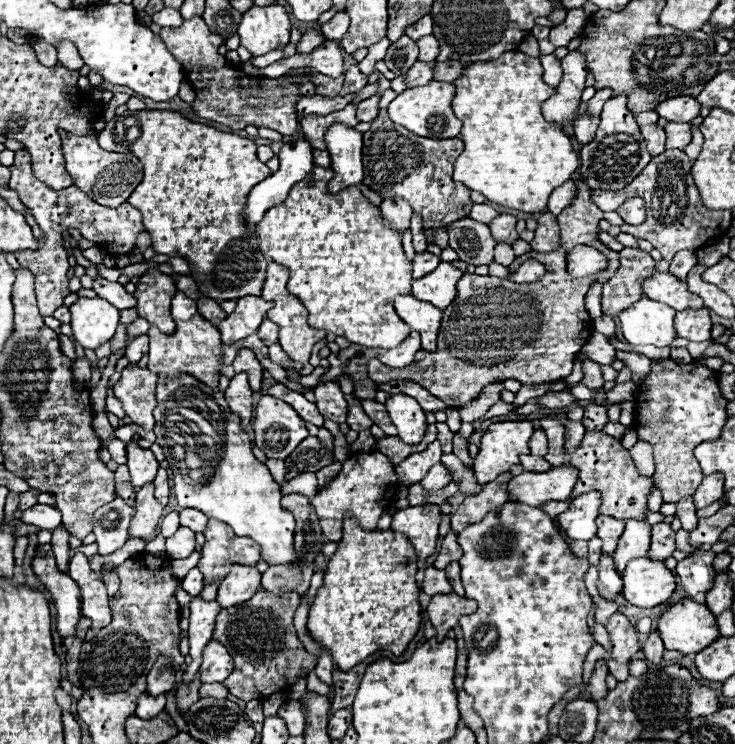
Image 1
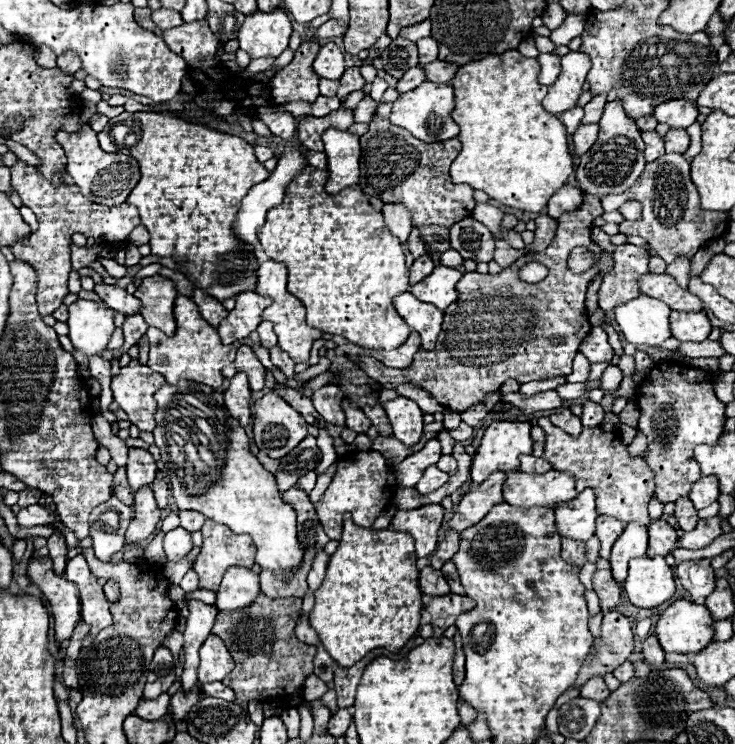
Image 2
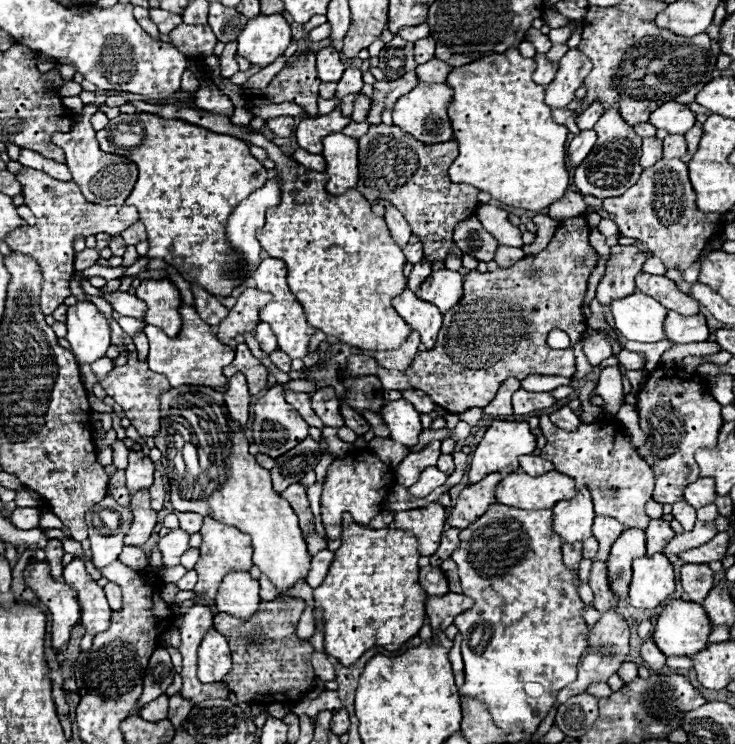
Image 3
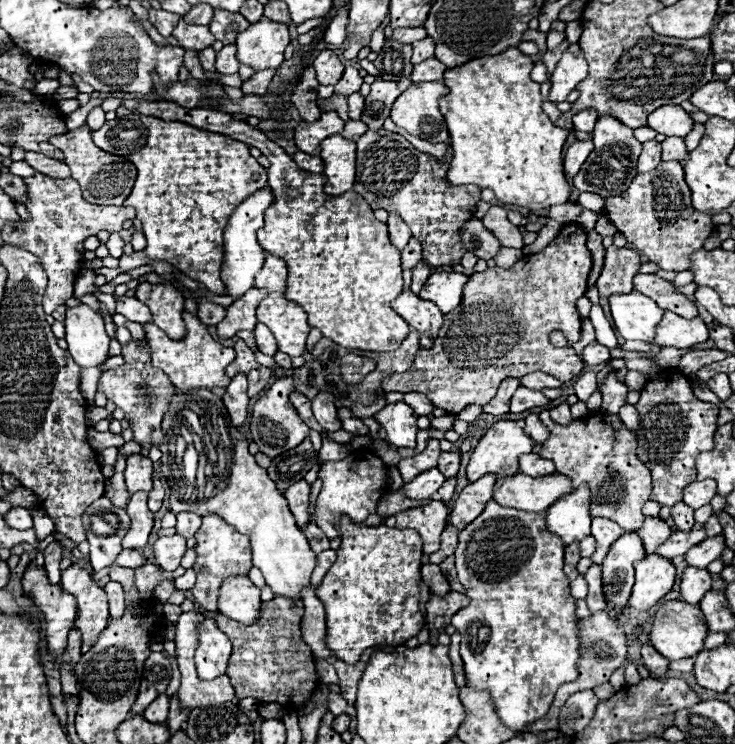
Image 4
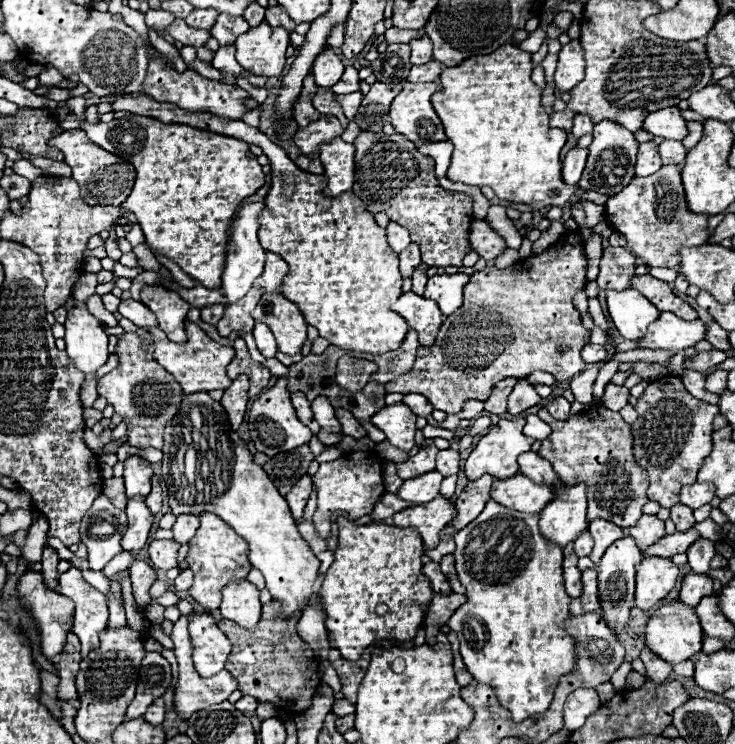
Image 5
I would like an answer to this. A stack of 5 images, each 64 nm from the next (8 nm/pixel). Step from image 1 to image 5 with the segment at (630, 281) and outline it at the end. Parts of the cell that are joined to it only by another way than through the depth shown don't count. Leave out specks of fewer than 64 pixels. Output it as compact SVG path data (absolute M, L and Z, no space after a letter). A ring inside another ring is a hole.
M604 248L604 256L600 260L600 274L596 278L600 290L628 290L630 278L636 270L636 258L626 248Z

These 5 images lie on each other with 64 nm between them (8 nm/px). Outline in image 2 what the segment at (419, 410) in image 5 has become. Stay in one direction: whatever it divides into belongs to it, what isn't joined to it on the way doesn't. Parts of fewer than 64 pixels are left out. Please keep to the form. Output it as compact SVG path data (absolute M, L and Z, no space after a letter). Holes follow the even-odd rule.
M402 384L402 386L396 386L394 388L400 396L406 396L406 398L410 398L410 400L414 400L420 408L422 408L422 412L426 412L426 414L434 414L434 412L444 412L444 406L440 404L440 402L436 402L426 390L422 390L422 388L418 388L418 386L412 386L412 384Z

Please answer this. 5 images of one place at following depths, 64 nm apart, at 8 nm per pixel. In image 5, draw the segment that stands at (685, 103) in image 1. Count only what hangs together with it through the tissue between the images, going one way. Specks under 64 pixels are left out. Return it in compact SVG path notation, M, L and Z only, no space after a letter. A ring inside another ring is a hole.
M670 106L666 110L656 110L650 114L642 126L644 130L652 132L654 136L670 138L670 140L682 140L688 130L686 130L686 120L680 114L678 106Z

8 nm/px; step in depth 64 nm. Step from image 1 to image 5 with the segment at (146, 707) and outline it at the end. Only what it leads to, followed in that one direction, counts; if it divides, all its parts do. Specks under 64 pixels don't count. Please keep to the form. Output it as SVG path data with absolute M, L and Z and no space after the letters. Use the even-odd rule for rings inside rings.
M158 698L158 700L154 700L154 704L146 710L144 720L146 720L148 724L158 726L158 724L162 724L162 722L164 722L164 714L166 714L166 704L164 704L164 698Z

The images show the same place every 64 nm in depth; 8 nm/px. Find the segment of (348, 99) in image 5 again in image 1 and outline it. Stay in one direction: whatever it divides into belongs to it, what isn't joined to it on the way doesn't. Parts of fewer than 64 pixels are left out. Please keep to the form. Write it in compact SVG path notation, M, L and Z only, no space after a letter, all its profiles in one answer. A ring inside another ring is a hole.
M370 96L370 98L362 100L358 104L358 120L360 122L372 122L380 114L378 102L380 102L380 96Z

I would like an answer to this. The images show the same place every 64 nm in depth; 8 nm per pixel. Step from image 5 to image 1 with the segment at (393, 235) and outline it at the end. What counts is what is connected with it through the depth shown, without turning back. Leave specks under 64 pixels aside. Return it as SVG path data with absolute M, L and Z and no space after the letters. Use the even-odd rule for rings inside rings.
M382 200L380 204L380 210L382 210L382 216L386 220L390 220L390 224L398 230L398 232L404 232L410 224L410 216L412 216L412 208L406 200Z

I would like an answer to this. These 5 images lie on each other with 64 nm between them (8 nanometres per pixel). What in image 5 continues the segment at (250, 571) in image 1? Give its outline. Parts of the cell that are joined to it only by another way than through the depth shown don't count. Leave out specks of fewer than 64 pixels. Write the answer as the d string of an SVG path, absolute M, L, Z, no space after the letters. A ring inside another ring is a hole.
M248 580L228 582L222 588L222 606L220 612L224 618L236 622L242 628L254 628L260 620L260 590Z

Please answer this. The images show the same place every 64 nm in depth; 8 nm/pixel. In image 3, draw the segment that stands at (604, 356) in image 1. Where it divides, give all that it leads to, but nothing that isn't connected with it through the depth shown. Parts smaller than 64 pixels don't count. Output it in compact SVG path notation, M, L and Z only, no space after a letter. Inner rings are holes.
M598 330L590 338L586 338L582 342L582 350L584 350L588 362L592 362L592 364L600 364L602 360L606 360L606 358L612 356L610 342Z

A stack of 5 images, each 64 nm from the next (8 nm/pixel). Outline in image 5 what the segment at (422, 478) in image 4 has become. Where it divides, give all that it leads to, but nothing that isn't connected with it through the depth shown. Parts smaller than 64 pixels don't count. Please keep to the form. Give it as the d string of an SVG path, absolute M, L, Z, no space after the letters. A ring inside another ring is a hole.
M434 470L432 474L422 474L418 478L406 480L396 494L402 500L414 502L414 504L426 504L426 502L430 502L430 500L434 500L438 496L442 480L444 480L444 476Z

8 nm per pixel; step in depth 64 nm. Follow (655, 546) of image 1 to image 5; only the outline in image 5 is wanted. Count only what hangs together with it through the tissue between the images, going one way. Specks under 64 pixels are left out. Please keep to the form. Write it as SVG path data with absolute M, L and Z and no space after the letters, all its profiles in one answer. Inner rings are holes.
M644 514L636 526L628 528L626 530L628 536L634 536L636 538L636 544L640 550L648 550L654 542L662 540L666 536L666 530L664 530L664 522L658 520L656 516L648 516Z

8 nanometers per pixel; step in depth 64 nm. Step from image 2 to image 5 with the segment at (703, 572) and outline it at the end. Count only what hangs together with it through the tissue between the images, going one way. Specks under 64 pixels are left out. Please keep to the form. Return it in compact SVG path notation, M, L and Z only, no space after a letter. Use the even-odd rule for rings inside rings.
M692 570L682 578L682 588L680 588L680 602L696 608L698 602L704 596L710 596L712 590L712 578L708 574L694 574Z

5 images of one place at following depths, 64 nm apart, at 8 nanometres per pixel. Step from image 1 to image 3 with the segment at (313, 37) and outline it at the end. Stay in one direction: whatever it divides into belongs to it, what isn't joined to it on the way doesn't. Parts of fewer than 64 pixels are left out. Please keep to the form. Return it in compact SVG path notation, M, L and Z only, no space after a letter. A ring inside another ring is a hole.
M304 52L296 60L278 72L266 88L266 98L274 104L294 102L300 104L310 118L316 118L318 100L318 74L316 74L316 52Z

